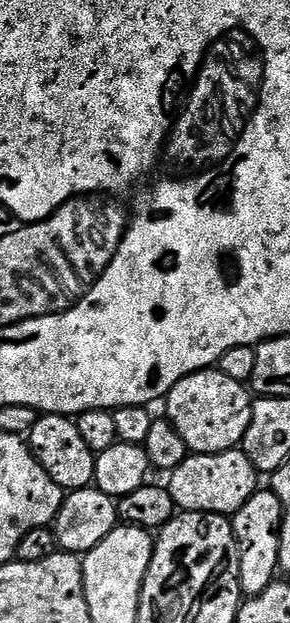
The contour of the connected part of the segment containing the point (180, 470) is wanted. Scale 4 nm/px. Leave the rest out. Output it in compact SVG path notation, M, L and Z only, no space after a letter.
M243 450L218 454L190 454L167 477L166 487L174 498L177 509L185 512L213 512L231 517L258 490L256 467L246 458Z

